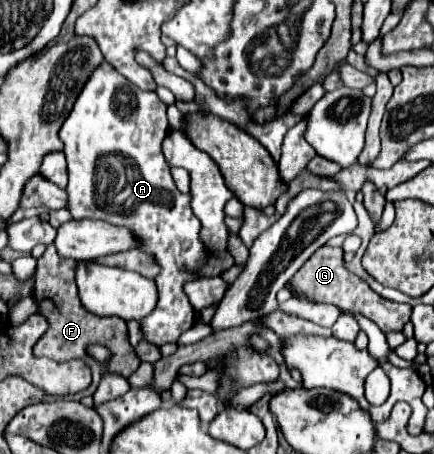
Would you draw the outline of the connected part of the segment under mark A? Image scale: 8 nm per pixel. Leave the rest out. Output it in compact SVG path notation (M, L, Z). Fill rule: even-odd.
M103 61L85 83L85 89L81 89L69 117L65 119L59 135L65 143L65 155L69 163L69 211L73 219L101 219L113 225L125 225L137 237L141 237L143 247L141 251L153 253L157 263L163 267L157 275L157 291L159 301L153 313L141 321L141 333L143 341L161 347L165 343L175 343L181 333L191 329L195 325L195 311L191 309L191 303L187 295L183 293L183 283L189 279L195 279L193 273L199 265L205 261L205 245L199 241L199 221L191 211L189 195L179 193L179 189L173 183L169 165L161 153L161 141L169 133L169 121L167 121L167 105L157 97L155 91L143 91L137 89L133 83L129 83L113 65Z

